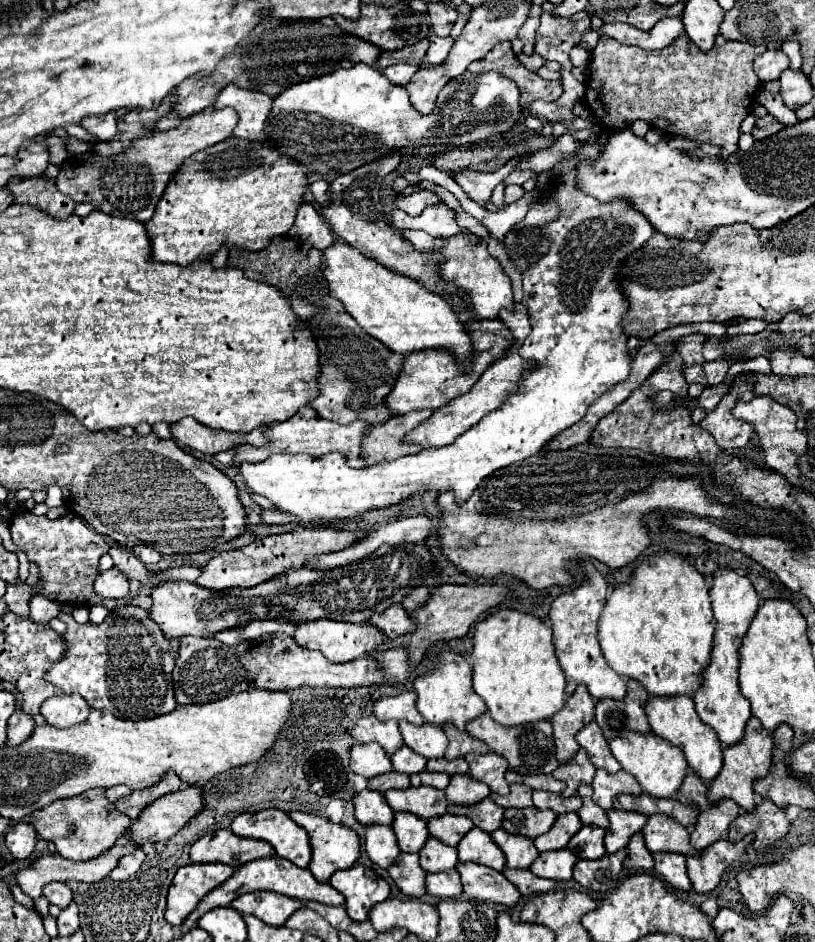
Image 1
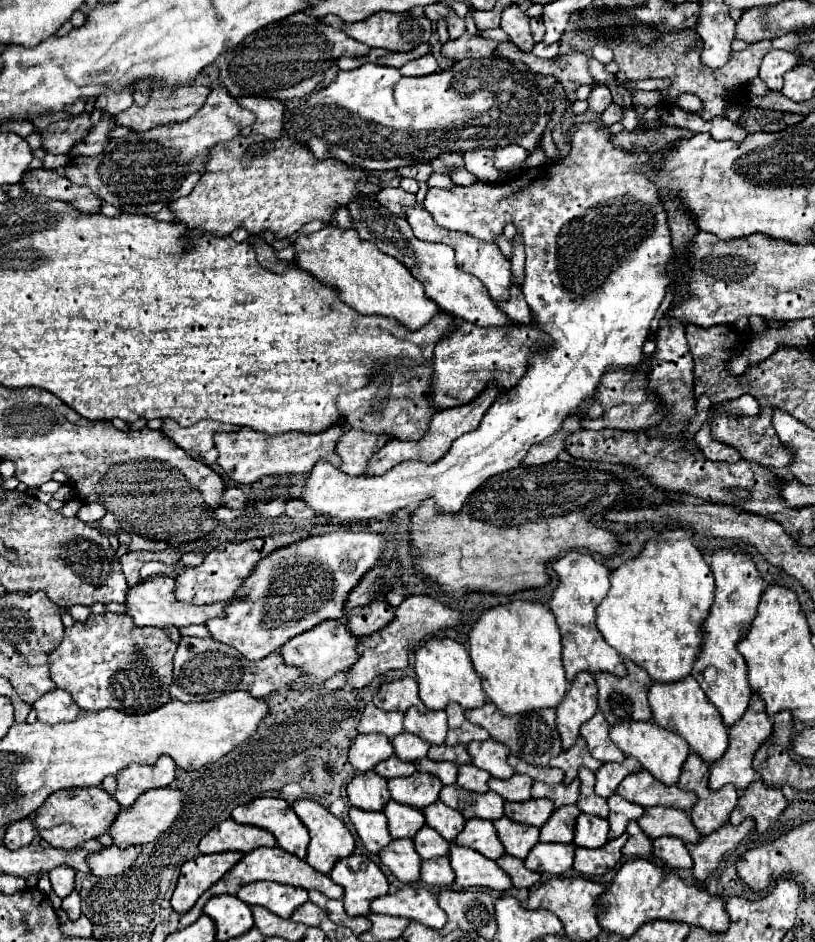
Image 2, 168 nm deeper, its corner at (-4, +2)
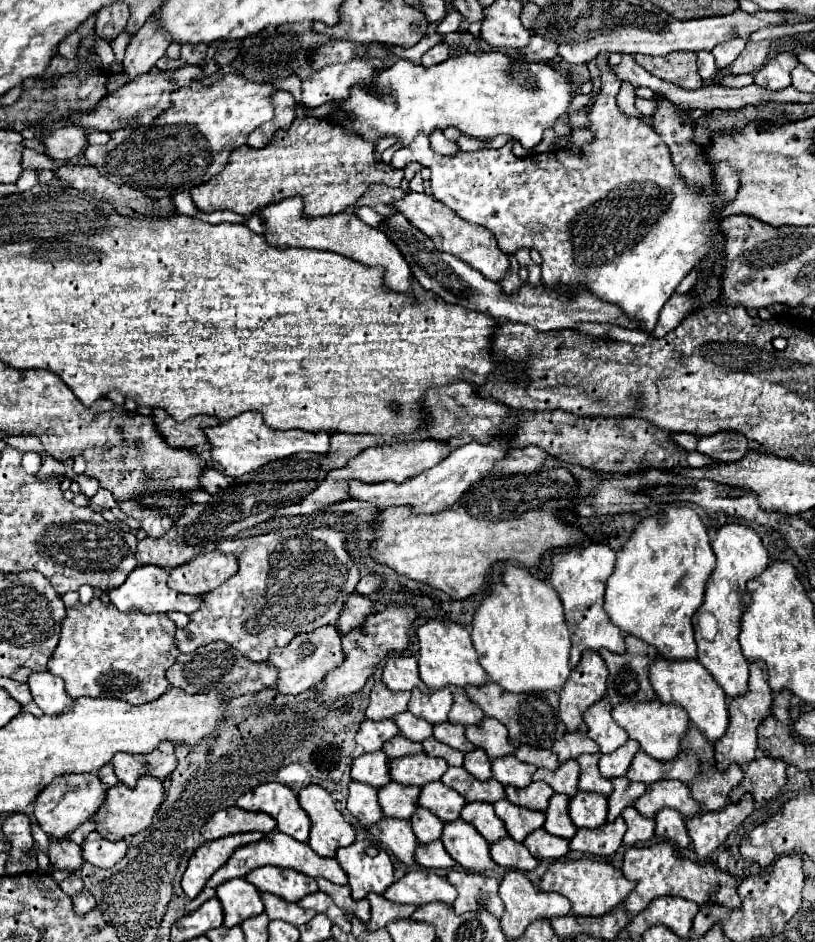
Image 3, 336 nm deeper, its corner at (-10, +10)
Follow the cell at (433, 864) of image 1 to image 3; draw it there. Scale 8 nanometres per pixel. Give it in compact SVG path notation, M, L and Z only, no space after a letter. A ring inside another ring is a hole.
M422 806L416 808L416 812L410 818L410 824L412 824L412 830L414 830L418 842L422 842L422 844L440 840L442 828L444 828L444 822Z

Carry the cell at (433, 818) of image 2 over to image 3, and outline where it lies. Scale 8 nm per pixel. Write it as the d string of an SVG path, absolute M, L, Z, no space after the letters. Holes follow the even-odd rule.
M428 782L422 786L418 804L422 808L428 808L432 814L436 814L442 822L452 822L460 818L460 810L466 804L466 800L452 788L438 782Z

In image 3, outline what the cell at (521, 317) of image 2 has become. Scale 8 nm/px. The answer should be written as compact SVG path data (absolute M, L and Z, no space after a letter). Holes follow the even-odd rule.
M510 256L510 268L508 268L508 272L504 274L504 278L500 280L500 286L502 286L508 294L514 294L516 288L518 288L518 284L522 282L522 280L518 278L518 270L520 270L520 266L518 266L516 258Z

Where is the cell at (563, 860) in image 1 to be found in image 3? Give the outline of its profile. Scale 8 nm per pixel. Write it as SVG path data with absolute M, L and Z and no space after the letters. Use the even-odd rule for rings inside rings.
M538 828L530 834L530 838L524 840L524 846L530 850L530 854L538 860L560 860L568 854L568 840L564 838L554 838L546 834L544 828Z

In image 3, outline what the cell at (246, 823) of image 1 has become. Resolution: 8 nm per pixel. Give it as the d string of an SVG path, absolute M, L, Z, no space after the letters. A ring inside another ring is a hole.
M278 782L260 784L242 794L236 806L252 812L266 812L276 820L280 832L296 838L298 842L308 842L310 818L300 808L296 794L288 786Z

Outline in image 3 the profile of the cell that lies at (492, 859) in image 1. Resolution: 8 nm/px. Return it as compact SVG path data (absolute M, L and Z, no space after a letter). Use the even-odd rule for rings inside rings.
M468 802L462 812L460 818L466 820L468 824L472 824L488 842L496 842L498 838L508 836L504 822L494 814L492 804L486 802Z

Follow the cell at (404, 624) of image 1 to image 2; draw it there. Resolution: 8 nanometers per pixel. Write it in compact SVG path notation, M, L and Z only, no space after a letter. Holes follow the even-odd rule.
M372 602L362 608L354 608L346 614L346 624L352 634L364 638L382 628L386 628L394 620L394 608L388 602Z

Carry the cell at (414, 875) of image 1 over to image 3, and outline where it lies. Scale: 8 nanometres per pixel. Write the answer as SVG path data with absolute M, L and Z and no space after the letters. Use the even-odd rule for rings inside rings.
M382 818L380 822L368 826L368 832L380 840L380 844L396 854L404 864L414 864L414 848L418 840L414 838L412 826L408 820L400 818Z

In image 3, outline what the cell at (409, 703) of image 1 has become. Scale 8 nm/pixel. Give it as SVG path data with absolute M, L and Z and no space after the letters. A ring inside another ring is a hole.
M390 656L382 668L382 682L394 692L412 690L416 686L428 690L418 676L418 664L414 656Z

